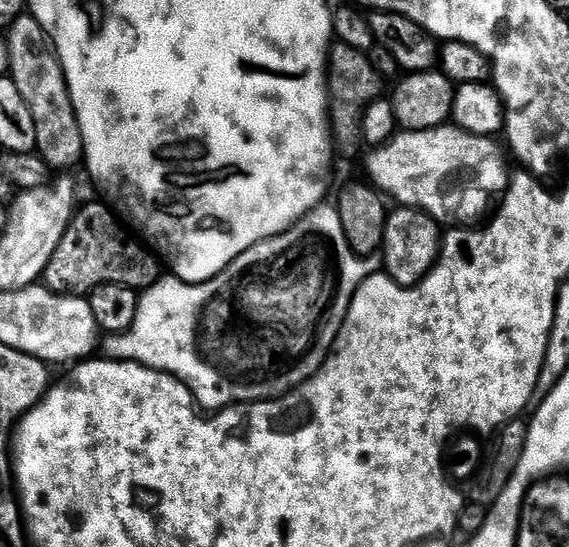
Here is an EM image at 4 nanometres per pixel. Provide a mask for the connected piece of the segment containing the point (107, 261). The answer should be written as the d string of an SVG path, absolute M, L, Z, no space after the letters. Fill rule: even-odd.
M98 202L87 203L84 207L82 204L76 210L61 237L61 245L57 245L49 261L45 283L60 295L76 294L83 297L100 283L117 283L134 289L146 289L160 278L160 260L120 222L106 202Z

